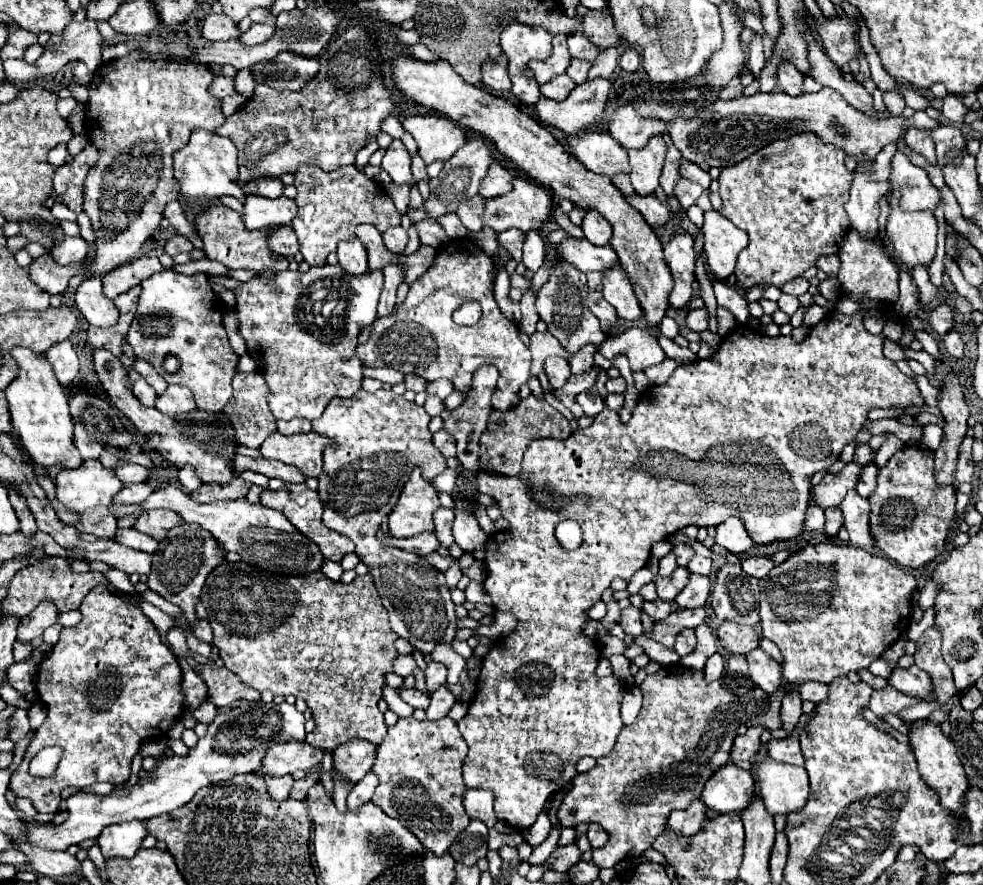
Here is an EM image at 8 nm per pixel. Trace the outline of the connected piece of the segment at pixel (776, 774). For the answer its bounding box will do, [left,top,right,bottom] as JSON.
[733,758,809,814]

